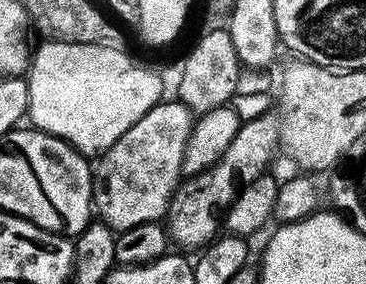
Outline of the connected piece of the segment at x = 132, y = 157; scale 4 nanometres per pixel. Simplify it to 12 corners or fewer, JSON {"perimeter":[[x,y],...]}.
{"perimeter":[[160,101],[112,148],[104,219],[159,222],[196,115]]}

